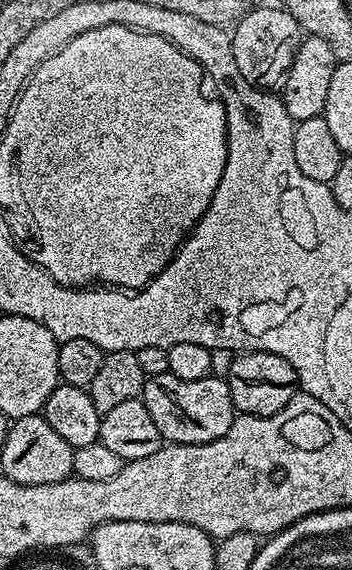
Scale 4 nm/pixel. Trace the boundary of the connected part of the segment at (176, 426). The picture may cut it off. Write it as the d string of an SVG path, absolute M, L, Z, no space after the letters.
M168 372L147 377L140 400L148 407L148 415L152 415L163 442L176 445L199 445L220 439L232 427L236 416L228 383L213 375L204 379L176 379L176 375Z

